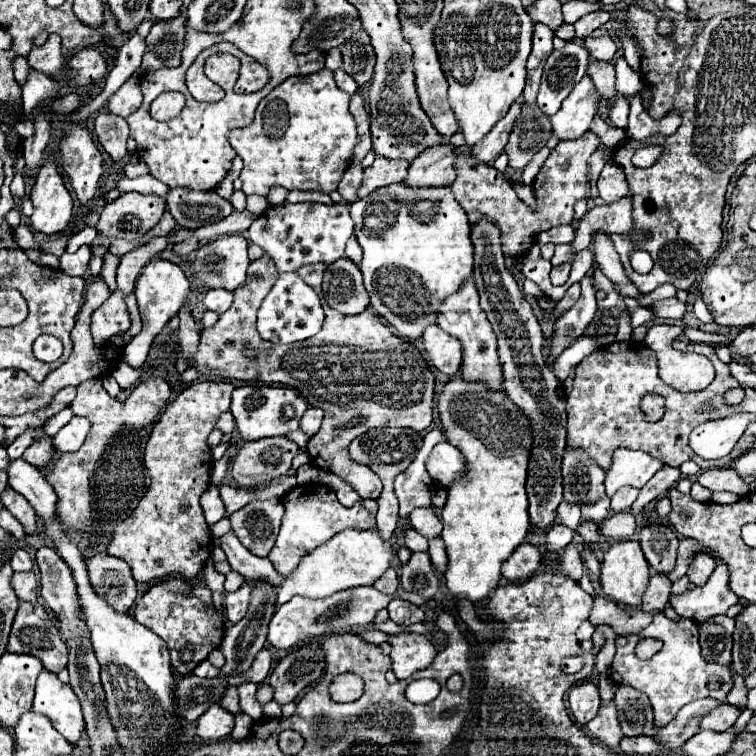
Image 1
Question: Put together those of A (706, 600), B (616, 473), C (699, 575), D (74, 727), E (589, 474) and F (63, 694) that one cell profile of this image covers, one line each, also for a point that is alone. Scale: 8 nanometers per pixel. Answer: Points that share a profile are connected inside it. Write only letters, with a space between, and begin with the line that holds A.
A
B
C
D F
E

